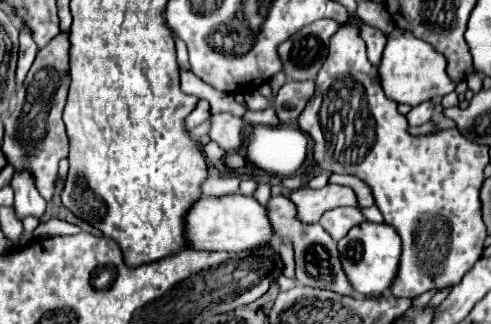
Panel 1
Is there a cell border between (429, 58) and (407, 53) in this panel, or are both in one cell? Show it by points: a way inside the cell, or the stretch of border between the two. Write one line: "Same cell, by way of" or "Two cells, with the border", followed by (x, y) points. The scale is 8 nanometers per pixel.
Same cell, by way of (420, 46)

